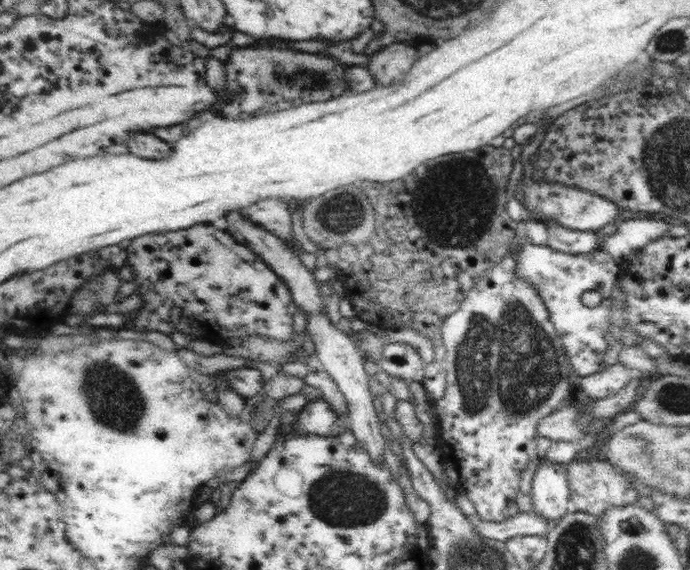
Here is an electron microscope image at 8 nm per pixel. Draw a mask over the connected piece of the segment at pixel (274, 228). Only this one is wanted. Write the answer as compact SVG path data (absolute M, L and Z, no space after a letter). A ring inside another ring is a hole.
M268 199L248 206L244 213L254 224L265 228L286 242L295 238L291 221L291 207L292 204L280 201L280 199Z

